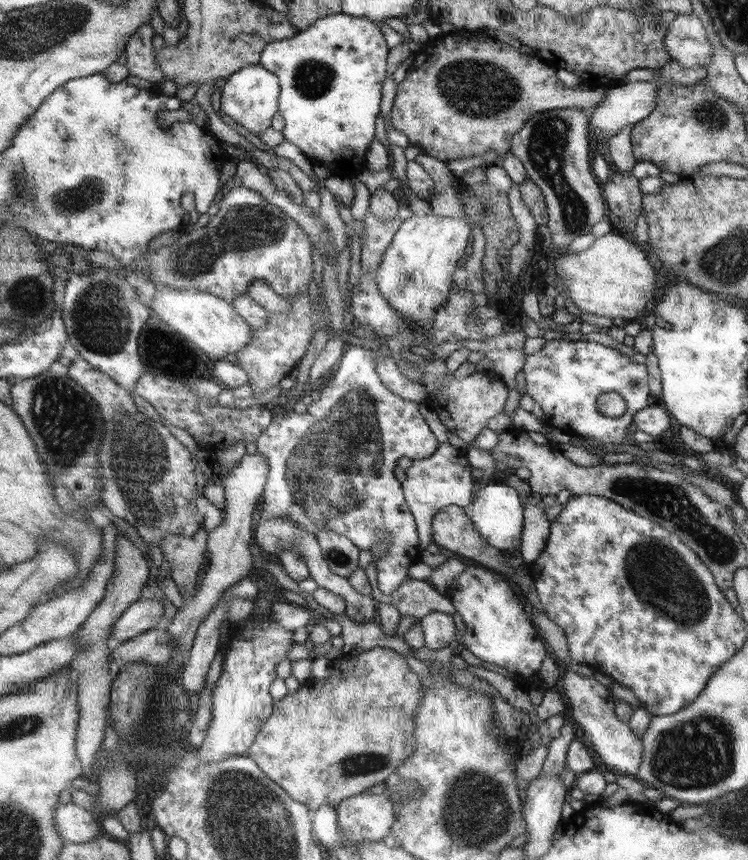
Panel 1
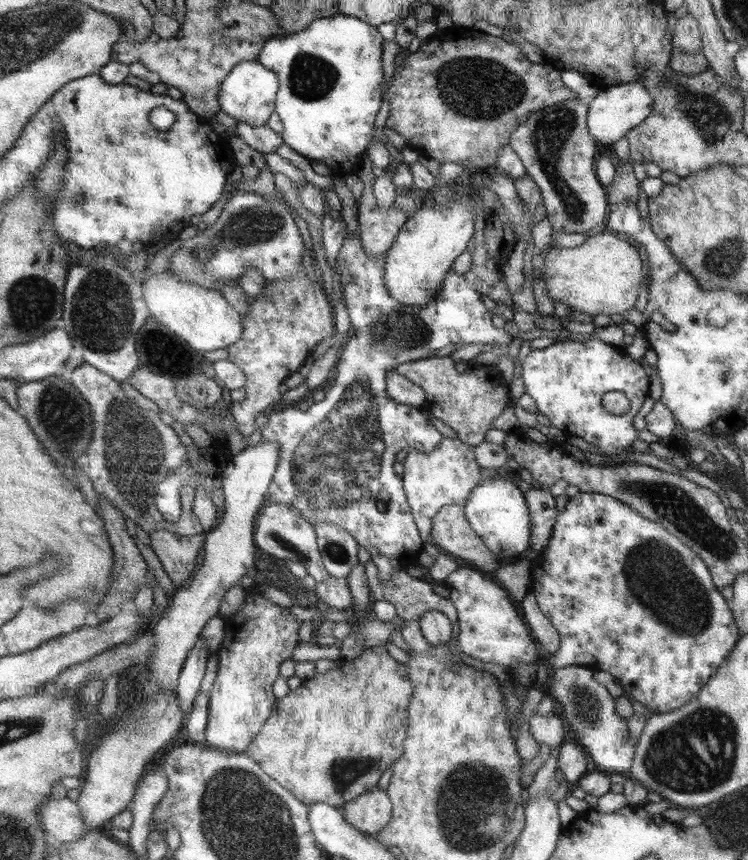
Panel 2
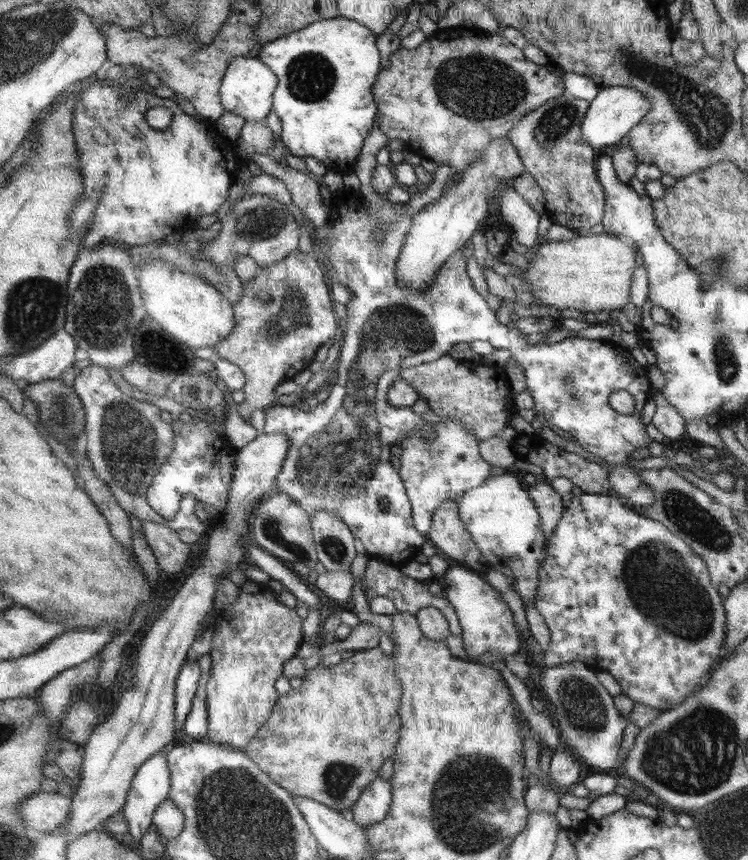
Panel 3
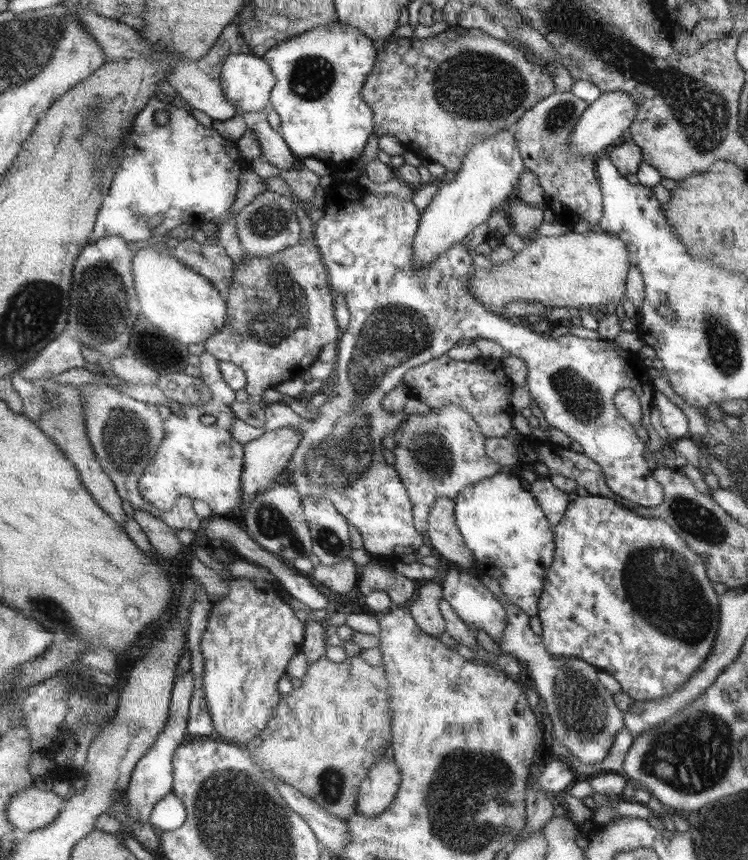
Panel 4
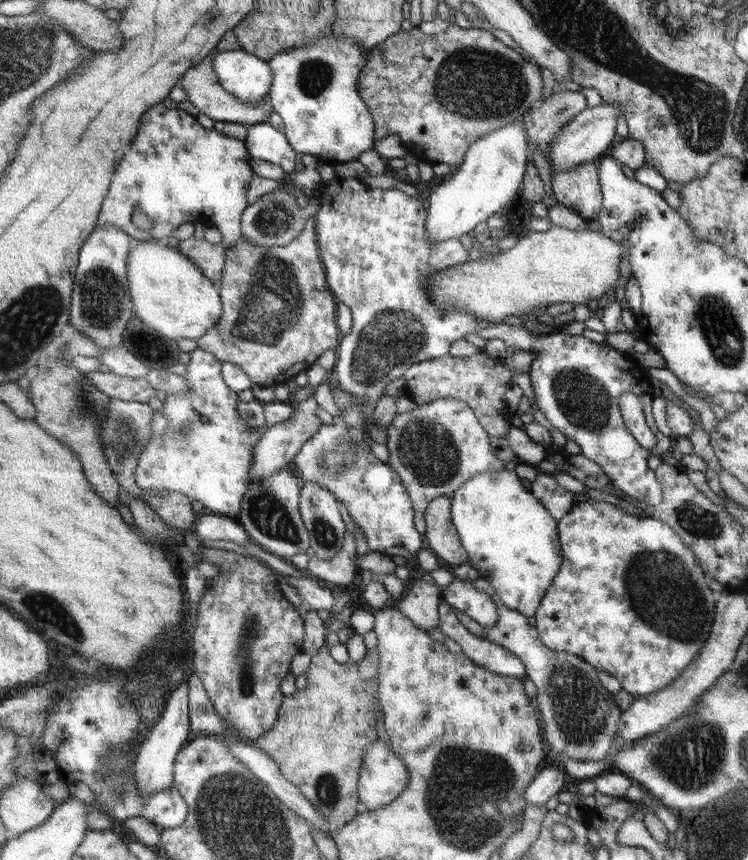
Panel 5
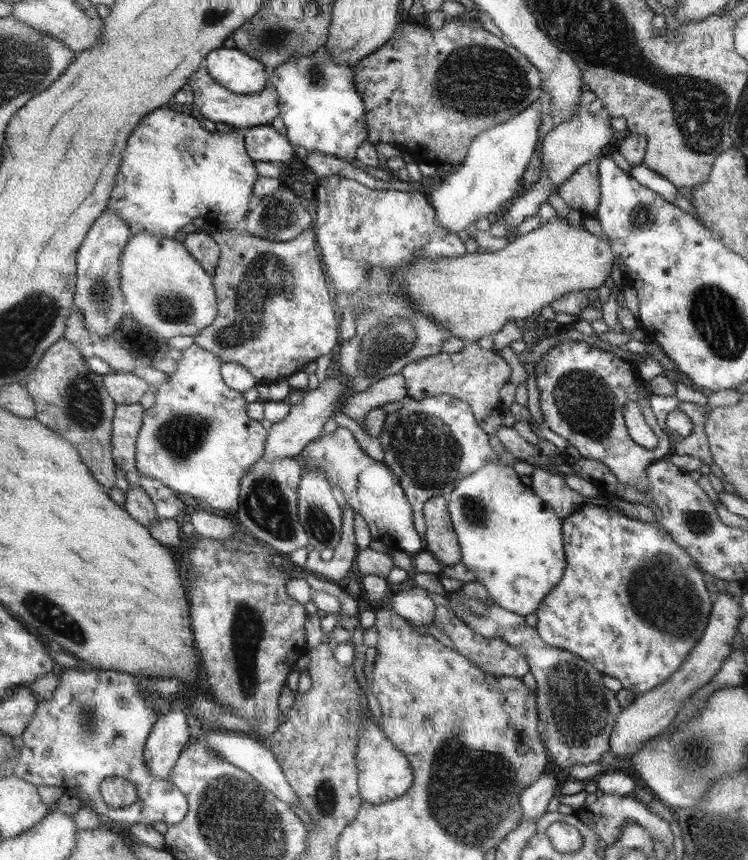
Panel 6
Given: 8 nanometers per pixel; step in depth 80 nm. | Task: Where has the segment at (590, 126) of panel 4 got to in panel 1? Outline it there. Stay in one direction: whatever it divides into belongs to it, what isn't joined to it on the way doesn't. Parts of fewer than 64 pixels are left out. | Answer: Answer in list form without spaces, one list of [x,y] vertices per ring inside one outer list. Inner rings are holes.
[[[632,81],[606,88],[605,99],[597,108],[590,111],[592,126],[599,128],[604,140],[608,140],[613,134],[624,130],[626,126],[634,126],[638,122],[649,117],[657,105],[659,96],[659,84],[656,81]]]

